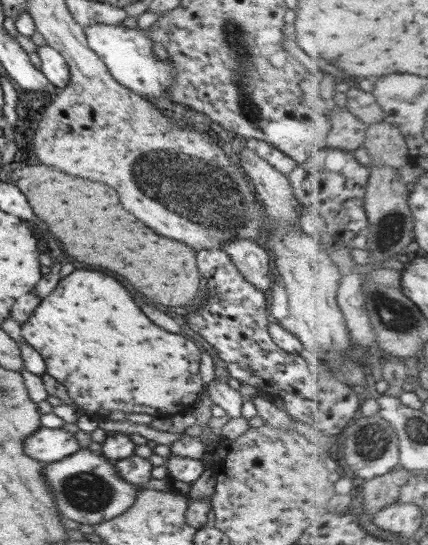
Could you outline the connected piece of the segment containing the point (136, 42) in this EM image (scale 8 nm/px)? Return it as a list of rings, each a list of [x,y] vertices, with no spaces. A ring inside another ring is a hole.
[[[132,21],[118,23],[117,25],[105,25],[96,23],[83,27],[88,45],[92,51],[107,65],[112,77],[124,85],[126,89],[135,92],[140,97],[152,97],[152,99],[164,99],[168,85],[174,83],[174,64],[172,61],[160,60],[152,50],[154,42],[146,35],[146,30],[135,26]]]

